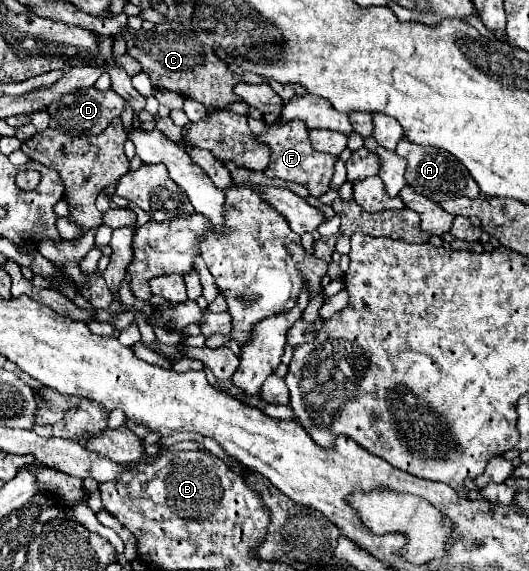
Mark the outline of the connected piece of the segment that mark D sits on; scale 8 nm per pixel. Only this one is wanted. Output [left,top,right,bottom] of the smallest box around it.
[47,88,125,136]

